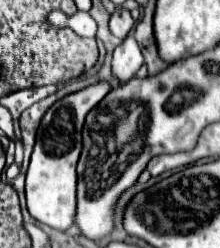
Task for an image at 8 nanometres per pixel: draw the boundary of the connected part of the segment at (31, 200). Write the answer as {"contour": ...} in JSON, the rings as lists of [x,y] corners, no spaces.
{"contour":[[[98,81],[94,85],[84,87],[84,91],[70,93],[56,101],[56,127],[54,123],[46,123],[46,131],[42,129],[36,137],[36,145],[30,157],[30,165],[26,171],[26,201],[30,215],[56,229],[68,231],[74,225],[77,204],[77,171],[76,165],[82,151],[82,125],[88,111],[100,103],[110,91],[108,81]]]}

